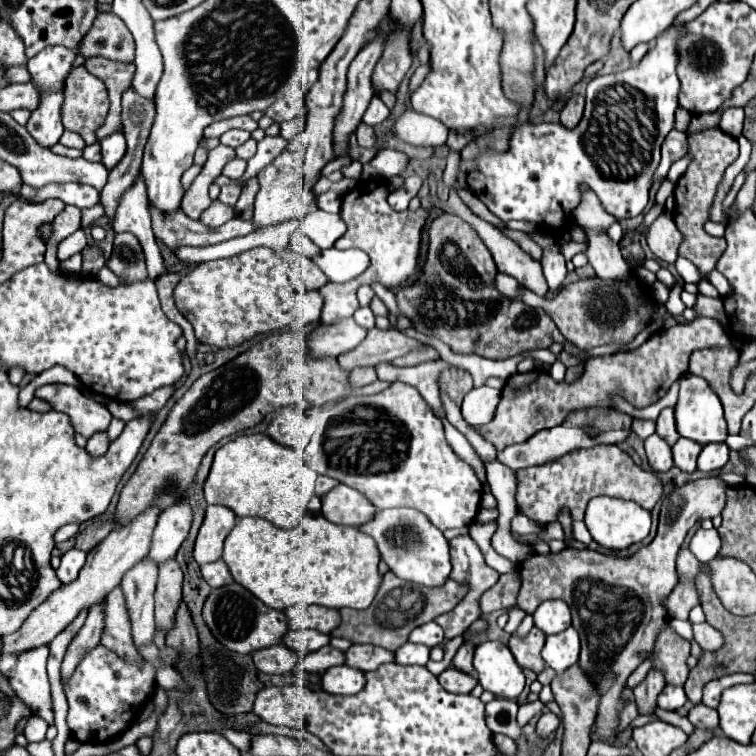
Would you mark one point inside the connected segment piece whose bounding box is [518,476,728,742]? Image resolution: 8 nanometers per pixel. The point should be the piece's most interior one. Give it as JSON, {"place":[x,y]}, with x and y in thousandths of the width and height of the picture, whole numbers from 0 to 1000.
{"place":[815,798]}

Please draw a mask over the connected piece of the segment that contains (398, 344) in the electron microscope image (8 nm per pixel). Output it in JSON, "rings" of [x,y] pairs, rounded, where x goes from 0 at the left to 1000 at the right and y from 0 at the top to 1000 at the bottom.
{"rings":[[[489,437],[484,450],[474,460],[447,471],[447,481],[460,492],[474,484],[497,484],[503,479],[519,479],[526,471],[537,471],[542,463],[558,458],[553,450],[534,444],[526,437]]]}

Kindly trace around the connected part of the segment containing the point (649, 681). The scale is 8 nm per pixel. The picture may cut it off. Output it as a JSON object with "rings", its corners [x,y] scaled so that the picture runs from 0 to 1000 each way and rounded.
{"rings":[[[860,886],[857,894],[852,897],[852,902],[847,902],[841,910],[839,910],[839,923],[841,923],[841,931],[844,931],[844,944],[865,944],[865,937],[868,937],[868,923],[870,918],[876,915],[878,910],[878,894],[876,889],[870,886]]]}

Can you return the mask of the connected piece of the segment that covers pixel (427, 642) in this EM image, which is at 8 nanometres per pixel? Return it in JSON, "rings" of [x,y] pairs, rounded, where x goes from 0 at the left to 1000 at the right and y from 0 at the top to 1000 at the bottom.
{"rings":[[[566,823],[566,825],[561,825],[561,828],[553,828],[553,831],[548,831],[545,839],[542,839],[542,849],[561,852],[561,854],[566,854],[566,857],[579,854],[585,847],[587,847],[587,833],[585,833],[577,823]]]}

